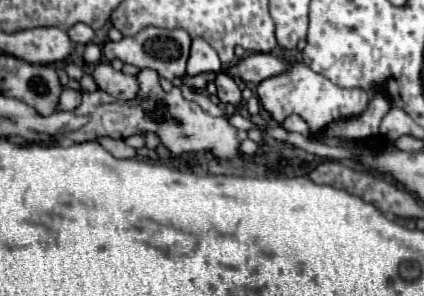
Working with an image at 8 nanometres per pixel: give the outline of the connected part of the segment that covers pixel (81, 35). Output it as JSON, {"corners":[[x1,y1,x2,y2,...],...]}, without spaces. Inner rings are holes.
{"corners":[[84,22,74,24,66,34,68,34,70,40,76,42,76,44,88,44,88,42,92,42,92,38,94,38,94,30,92,30,88,24,84,24]]}

